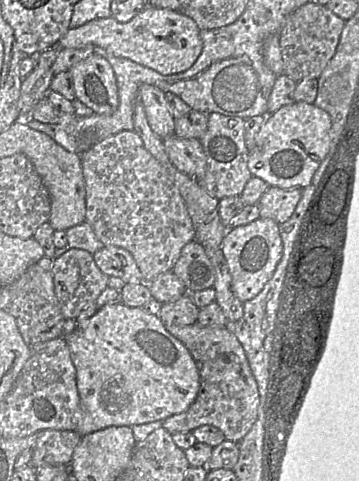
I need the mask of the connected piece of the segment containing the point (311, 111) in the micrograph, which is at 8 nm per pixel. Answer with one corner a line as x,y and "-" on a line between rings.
295,101
290,105
281,107
267,116
257,134
256,146
249,154
248,167
250,172
270,186
282,189
298,189
310,185
315,171
329,152
331,125
329,114
314,104

